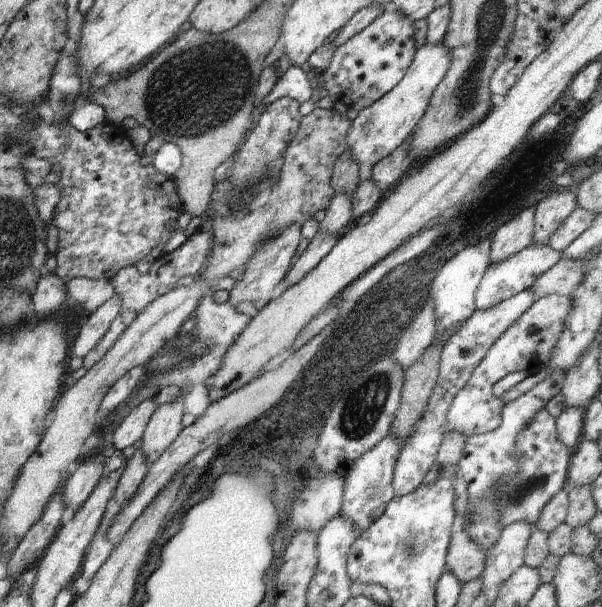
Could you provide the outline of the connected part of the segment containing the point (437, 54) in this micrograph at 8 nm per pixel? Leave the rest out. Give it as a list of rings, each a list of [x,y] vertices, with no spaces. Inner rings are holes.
[[[444,42],[422,45],[416,49],[412,64],[408,66],[404,78],[388,94],[358,111],[358,116],[352,121],[346,134],[346,147],[350,150],[352,158],[358,160],[358,164],[374,166],[386,156],[390,156],[410,134],[413,134],[431,102],[434,89],[448,72],[450,62],[450,50]]]

